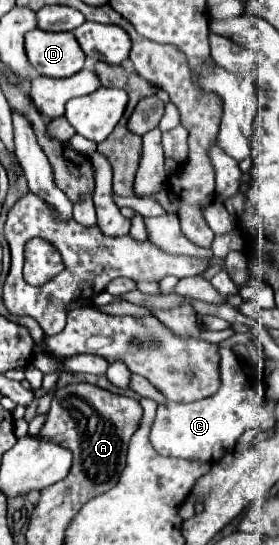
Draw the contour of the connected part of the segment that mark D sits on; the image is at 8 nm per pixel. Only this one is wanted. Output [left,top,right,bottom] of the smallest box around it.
[25,29,85,77]

